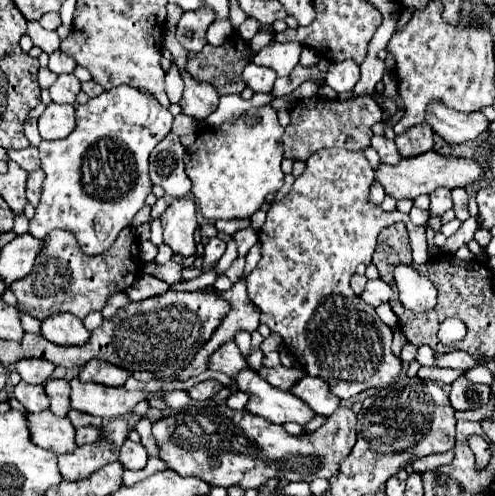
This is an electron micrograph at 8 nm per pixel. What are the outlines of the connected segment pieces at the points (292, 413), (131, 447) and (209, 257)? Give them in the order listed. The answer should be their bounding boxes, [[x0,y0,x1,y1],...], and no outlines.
[[235,367,315,425],[119,439,147,471],[202,237,225,272]]

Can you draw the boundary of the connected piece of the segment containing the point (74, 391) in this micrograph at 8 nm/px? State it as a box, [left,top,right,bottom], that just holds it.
[69,377,149,419]

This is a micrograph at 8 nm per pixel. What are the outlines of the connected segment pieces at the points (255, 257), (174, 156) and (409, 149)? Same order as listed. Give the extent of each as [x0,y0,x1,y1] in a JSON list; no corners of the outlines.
[[243,243,261,279],[149,133,191,197],[395,123,433,157]]

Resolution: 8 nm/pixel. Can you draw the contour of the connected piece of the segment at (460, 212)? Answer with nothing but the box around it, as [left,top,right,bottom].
[453,187,469,221]

